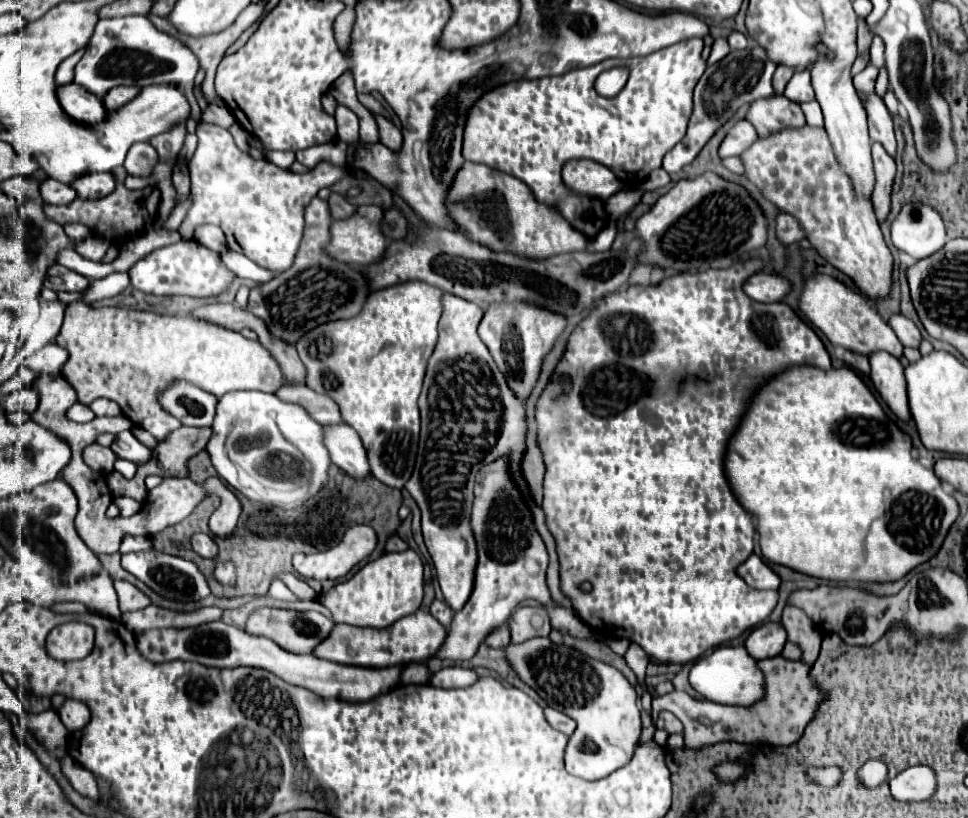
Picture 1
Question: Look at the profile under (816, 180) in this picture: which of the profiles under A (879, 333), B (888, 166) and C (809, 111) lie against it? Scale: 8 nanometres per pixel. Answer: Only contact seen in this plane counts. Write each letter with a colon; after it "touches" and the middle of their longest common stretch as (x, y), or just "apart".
A: touches (866, 298)
B: touches (874, 212)
C: touches (814, 126)

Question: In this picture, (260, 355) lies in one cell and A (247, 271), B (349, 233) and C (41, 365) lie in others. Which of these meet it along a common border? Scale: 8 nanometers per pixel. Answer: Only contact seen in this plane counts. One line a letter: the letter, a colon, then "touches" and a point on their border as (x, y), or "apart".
A: apart
B: apart
C: touches (65, 351)

